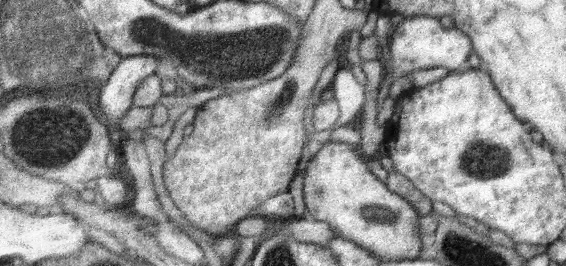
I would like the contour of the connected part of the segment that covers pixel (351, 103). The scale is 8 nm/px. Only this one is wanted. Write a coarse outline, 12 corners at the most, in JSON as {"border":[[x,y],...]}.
{"border":[[340,69],[333,86],[342,108],[336,126],[349,125],[365,108],[365,85]]}

